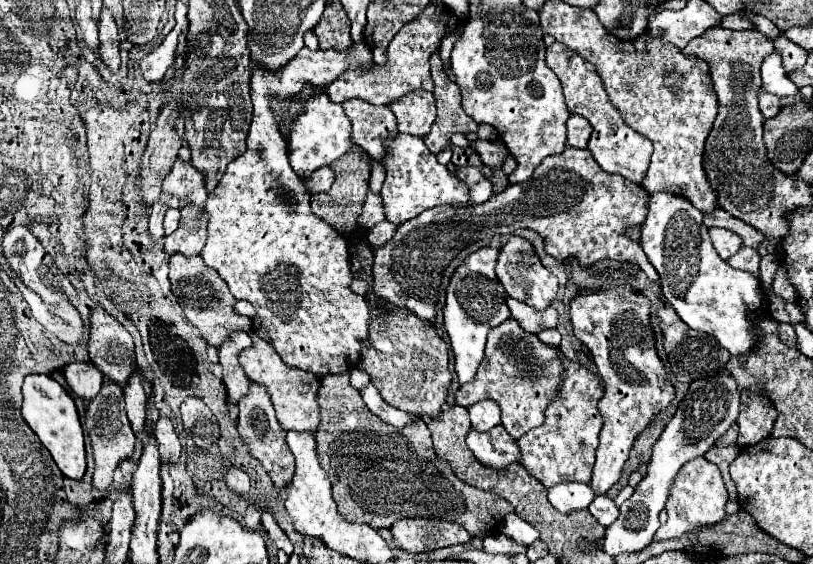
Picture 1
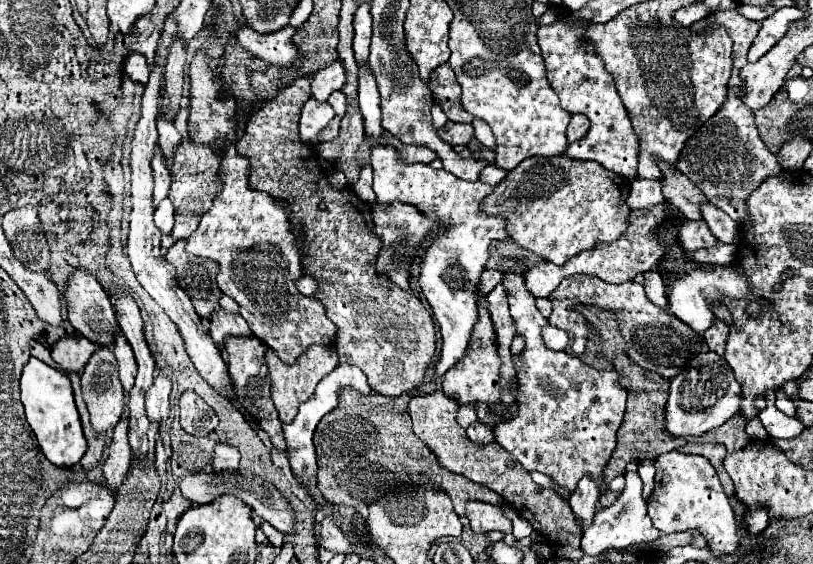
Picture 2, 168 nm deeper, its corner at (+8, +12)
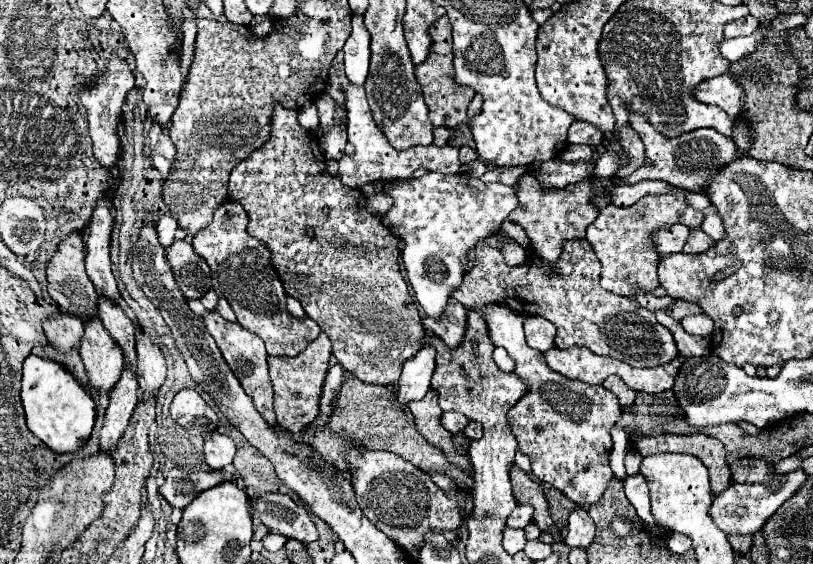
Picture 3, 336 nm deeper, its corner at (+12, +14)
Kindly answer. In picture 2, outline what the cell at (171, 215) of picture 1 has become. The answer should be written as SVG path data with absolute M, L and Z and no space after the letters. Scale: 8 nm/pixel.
M165 198L155 210L155 224L163 234L169 234L173 228L173 222L175 222L173 220L173 204L169 198Z

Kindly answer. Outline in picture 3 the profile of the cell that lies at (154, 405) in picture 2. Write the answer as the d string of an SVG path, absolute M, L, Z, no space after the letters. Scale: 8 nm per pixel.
M137 334L137 382L139 392L149 396L157 394L159 388L165 384L165 358L159 350L159 346L145 334Z

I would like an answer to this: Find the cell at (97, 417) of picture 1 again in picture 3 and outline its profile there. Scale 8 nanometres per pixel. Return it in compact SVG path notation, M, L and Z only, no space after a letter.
M93 318L85 324L85 336L81 338L79 354L85 364L91 390L109 394L121 378L125 360L99 318Z

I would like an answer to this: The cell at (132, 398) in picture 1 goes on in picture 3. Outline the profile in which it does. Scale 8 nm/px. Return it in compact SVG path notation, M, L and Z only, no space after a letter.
M109 300L99 302L99 318L105 326L105 330L111 334L115 344L121 348L125 362L131 370L137 370L137 350L135 350L135 326L127 318L117 304L109 304Z

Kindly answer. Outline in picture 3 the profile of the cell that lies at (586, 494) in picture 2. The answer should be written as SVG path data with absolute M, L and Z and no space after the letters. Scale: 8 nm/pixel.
M577 506L571 516L569 516L569 524L567 524L567 536L565 542L571 548L587 548L593 542L595 536L595 524L589 518L587 510L583 510L581 506Z

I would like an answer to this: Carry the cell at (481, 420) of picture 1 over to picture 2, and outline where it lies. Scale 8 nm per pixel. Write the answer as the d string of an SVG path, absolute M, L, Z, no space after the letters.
M471 404L459 408L459 412L457 412L457 424L459 424L461 428L471 426L475 420L477 420L477 414L475 414L475 408L473 408Z

